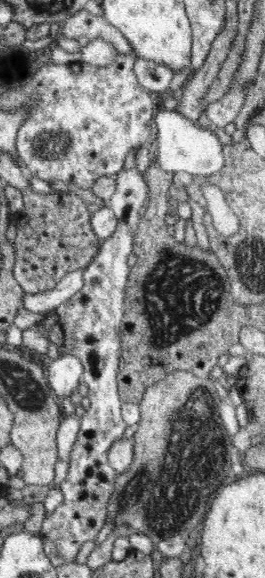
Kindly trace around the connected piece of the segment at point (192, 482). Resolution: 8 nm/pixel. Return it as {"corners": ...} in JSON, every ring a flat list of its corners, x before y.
{"corners":[[186,369,172,371,172,374,168,374,166,378,162,378,160,382,152,383,147,386,146,390,143,390,141,401,138,404,140,408,140,424,134,428,136,433,134,434,132,440,134,460,126,472,117,474,114,490,112,490,112,496,110,496,110,500,108,500,108,504,106,506,106,522,109,521,112,524,112,529,120,523,125,523,130,526,134,532,133,534,142,533,147,537,150,537,155,548,161,540,164,540,171,535,179,534,181,536,185,536,188,532,195,533,199,530,204,513,207,513,207,504,209,503,211,494,222,483,229,483,232,480,233,476,230,464,237,456,236,450,233,449,232,438,228,435,228,433,226,433,226,430,224,430,224,425,222,425,222,420,220,419,220,414,218,413,218,403,222,401,222,398,219,398,218,396,218,390,214,388,214,385,212,385,208,379,196,377,193,373,190,373,190,371,186,371]]}

